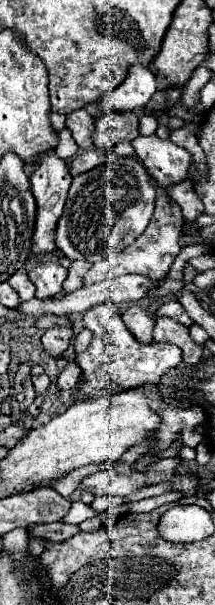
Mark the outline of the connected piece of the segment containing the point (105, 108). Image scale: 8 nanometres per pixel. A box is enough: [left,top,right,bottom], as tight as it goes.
[98,65,158,115]

